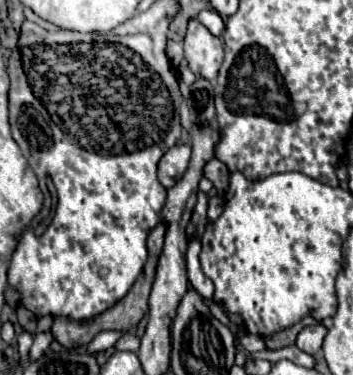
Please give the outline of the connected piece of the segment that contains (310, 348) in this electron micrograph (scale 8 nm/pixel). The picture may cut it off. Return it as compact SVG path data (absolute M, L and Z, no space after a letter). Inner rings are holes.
M325 325L305 327L305 329L299 333L295 345L297 345L301 351L309 353L309 355L317 355L317 353L321 351L321 347L323 347L323 339L325 339L325 335L327 335Z

